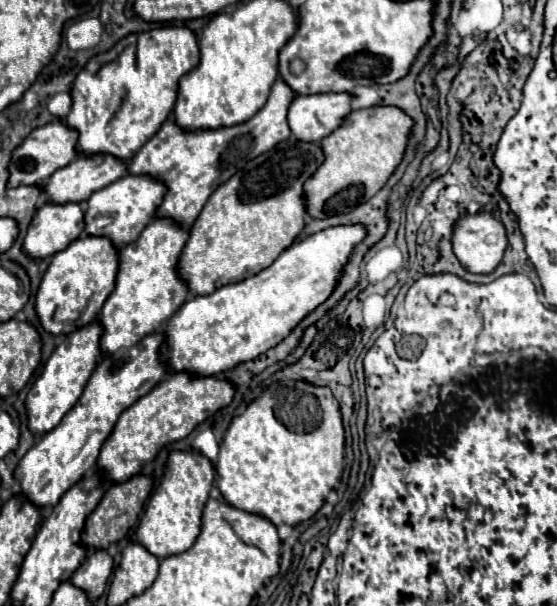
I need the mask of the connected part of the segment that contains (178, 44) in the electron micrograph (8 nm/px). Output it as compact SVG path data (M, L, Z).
M163 26L129 34L109 52L85 66L71 86L71 110L65 124L79 132L77 154L115 156L129 162L169 118L179 78L199 64L197 36L185 26Z

